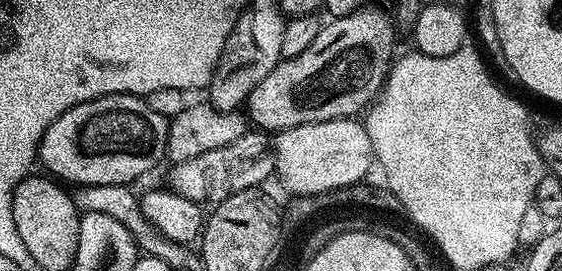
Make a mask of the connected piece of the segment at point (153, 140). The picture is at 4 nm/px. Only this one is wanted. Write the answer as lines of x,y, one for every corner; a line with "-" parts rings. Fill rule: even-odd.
116,93
106,97
96,97
94,101
84,101
71,107
47,131
41,140
40,164
45,164
50,174
72,186
117,184
132,186
136,177
149,173
160,161
166,160
165,148
169,134
169,121
160,108
149,106
148,100
133,97
130,93

